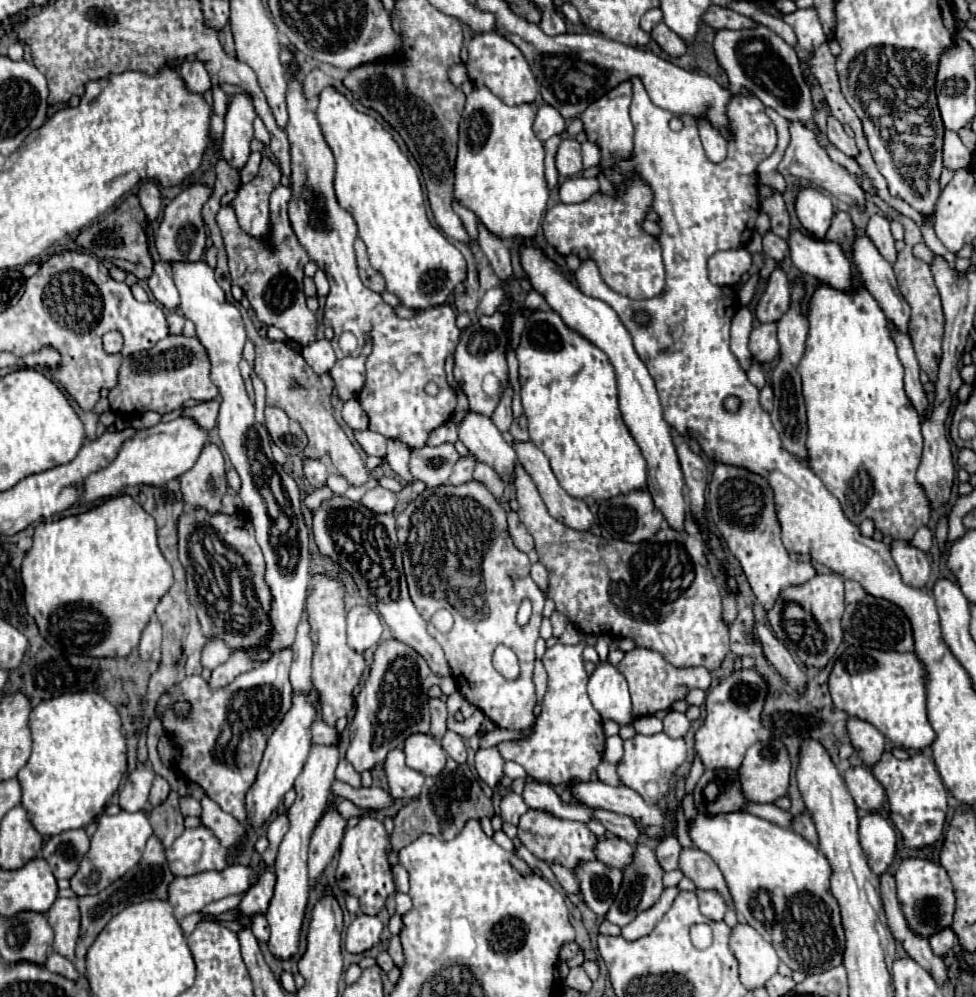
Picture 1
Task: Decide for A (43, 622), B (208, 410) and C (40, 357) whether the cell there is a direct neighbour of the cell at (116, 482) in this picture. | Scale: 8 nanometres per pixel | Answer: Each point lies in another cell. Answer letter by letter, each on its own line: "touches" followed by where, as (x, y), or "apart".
A: touches (114, 495)
B: touches (196, 422)
C: apart

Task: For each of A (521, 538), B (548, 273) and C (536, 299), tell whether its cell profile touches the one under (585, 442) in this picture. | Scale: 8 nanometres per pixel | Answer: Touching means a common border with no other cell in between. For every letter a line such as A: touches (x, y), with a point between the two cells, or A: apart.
A: apart
B: touches (615, 380)
C: touches (539, 308)

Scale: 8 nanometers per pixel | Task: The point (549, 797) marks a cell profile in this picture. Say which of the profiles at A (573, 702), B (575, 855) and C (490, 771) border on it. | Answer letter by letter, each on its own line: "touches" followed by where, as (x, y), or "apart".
A: touches (543, 782)
B: touches (556, 816)
C: apart

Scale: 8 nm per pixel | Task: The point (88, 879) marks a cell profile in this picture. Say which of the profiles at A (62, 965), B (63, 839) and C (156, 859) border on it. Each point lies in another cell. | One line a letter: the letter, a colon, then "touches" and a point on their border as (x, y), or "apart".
A: apart
B: touches (81, 859)
C: touches (123, 875)

